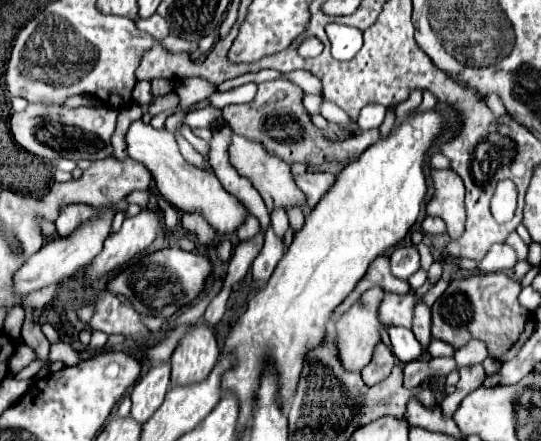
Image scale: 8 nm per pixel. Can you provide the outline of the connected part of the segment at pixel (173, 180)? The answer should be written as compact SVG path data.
M134 121L126 133L126 143L128 143L128 155L150 169L162 197L174 207L178 207L180 211L200 211L220 235L234 233L244 223L244 217L248 217L246 207L238 201L238 197L234 197L222 187L222 183L218 181L214 173L208 173L190 165L180 155L176 139L170 131L154 129L152 125Z

